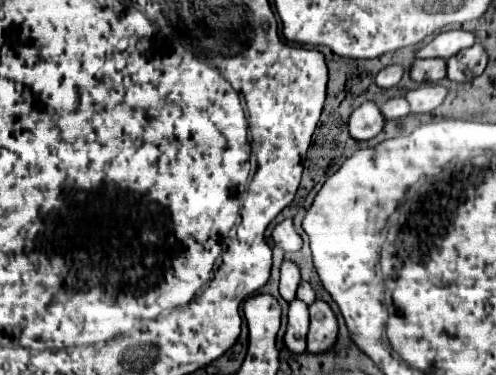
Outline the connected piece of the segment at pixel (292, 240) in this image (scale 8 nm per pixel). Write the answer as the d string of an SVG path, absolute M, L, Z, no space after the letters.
M286 218L280 224L276 224L276 228L272 230L272 238L276 246L280 246L284 252L298 252L302 248L302 238L294 230L292 218Z

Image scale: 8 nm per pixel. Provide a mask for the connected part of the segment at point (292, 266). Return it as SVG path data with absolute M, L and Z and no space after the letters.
M284 260L280 266L280 296L290 302L296 296L296 288L300 284L300 268L292 260Z

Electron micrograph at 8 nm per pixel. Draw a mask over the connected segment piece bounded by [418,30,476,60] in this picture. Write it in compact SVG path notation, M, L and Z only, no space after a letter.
M448 30L448 32L440 32L432 42L422 46L418 52L442 52L438 58L448 60L450 56L454 56L464 48L470 48L472 44L476 44L476 38L472 32Z

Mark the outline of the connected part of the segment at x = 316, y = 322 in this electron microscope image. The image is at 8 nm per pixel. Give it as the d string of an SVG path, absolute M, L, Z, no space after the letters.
M324 300L310 304L310 332L308 332L308 352L328 350L338 336L338 322L334 312Z

